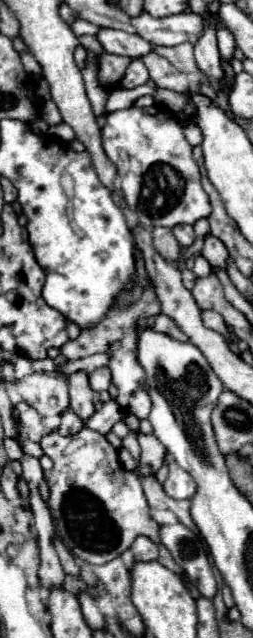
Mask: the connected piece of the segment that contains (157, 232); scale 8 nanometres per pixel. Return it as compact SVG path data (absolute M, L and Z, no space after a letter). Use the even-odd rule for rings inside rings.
M166 227L154 229L154 249L168 261L176 261L180 257L180 245L174 241L174 235Z

